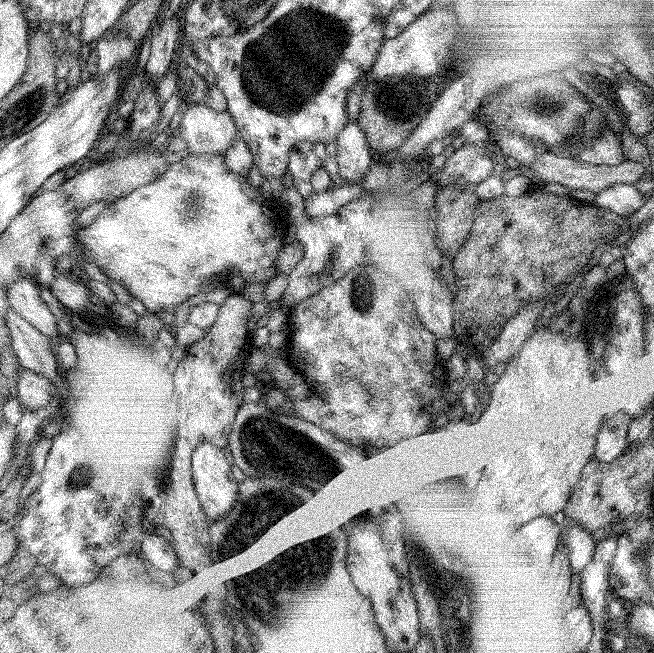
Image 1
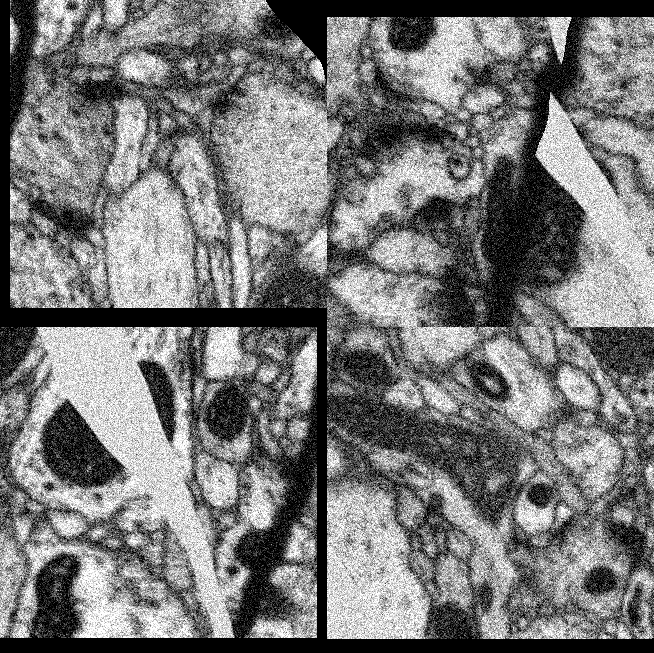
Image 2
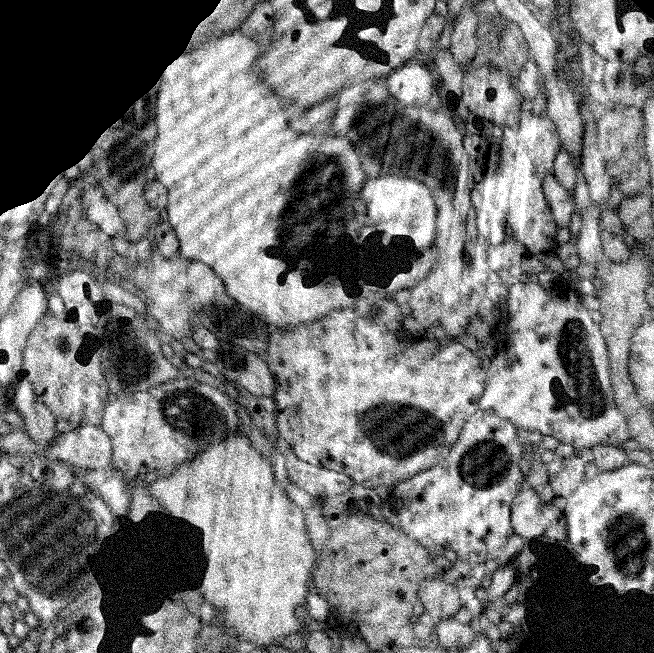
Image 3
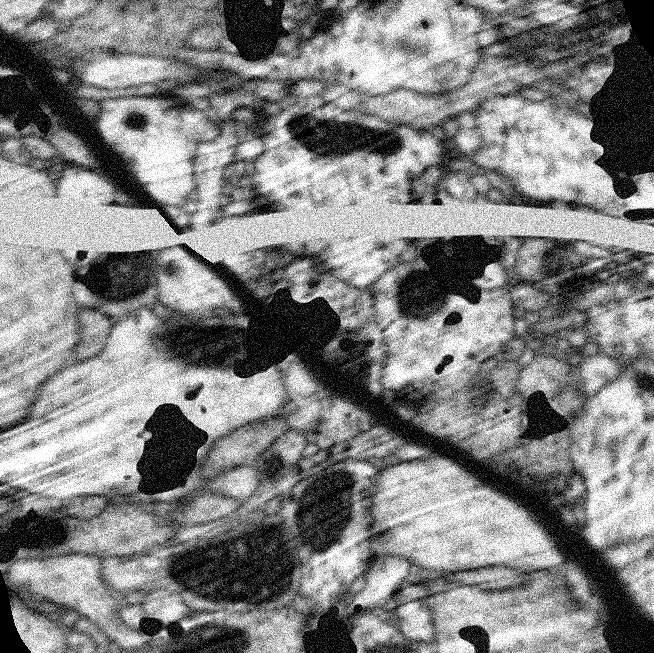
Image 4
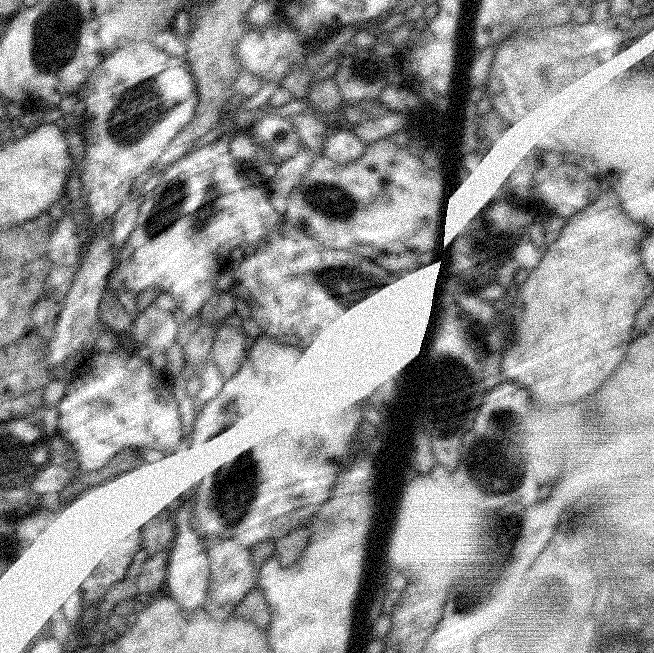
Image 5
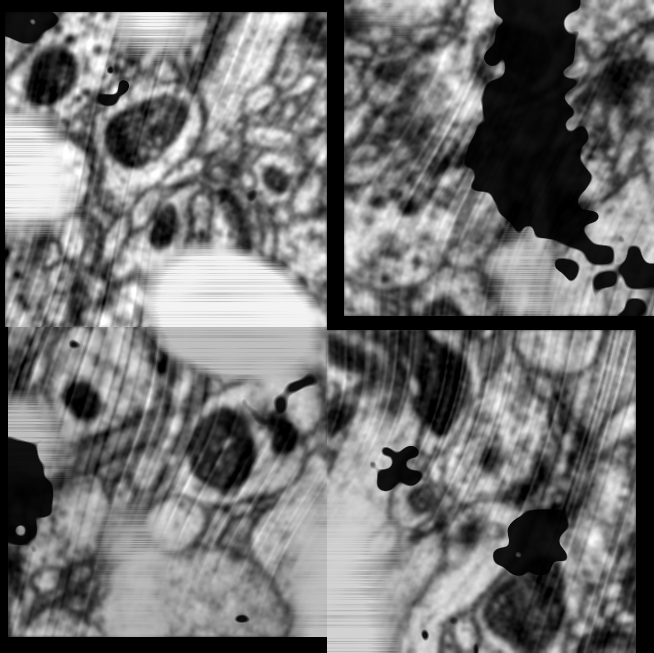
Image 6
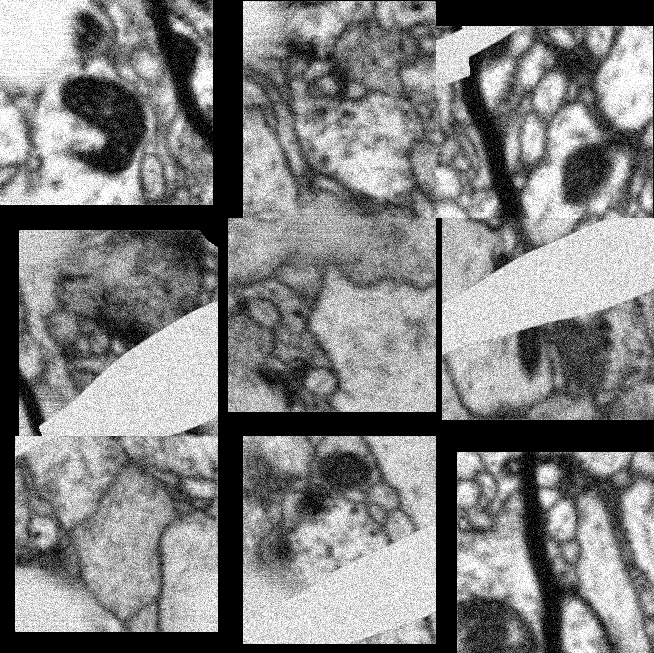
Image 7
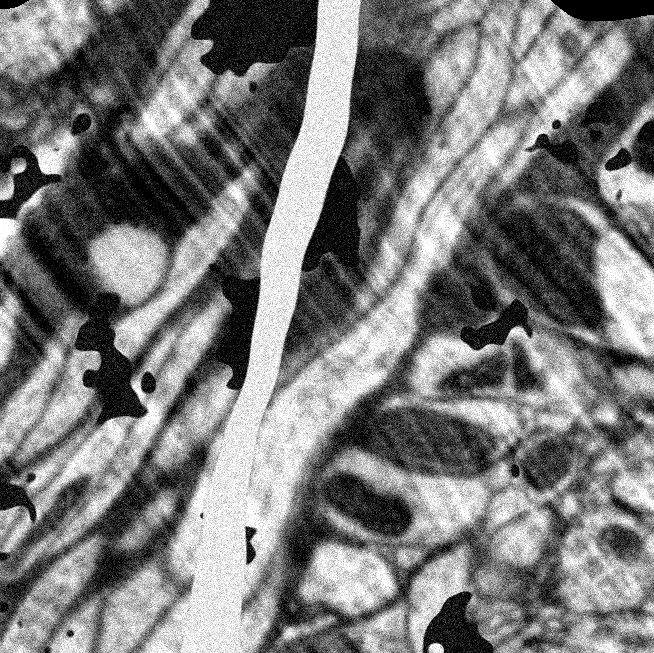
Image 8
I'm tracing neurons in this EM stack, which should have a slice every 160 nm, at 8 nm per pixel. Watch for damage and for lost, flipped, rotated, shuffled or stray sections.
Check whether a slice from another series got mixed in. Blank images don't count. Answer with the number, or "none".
8

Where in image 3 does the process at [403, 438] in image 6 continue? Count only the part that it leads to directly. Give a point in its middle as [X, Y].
[257, 210]

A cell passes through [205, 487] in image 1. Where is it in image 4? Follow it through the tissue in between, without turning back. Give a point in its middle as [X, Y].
[198, 275]

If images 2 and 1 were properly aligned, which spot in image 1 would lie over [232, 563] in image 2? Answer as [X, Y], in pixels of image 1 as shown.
[332, 235]

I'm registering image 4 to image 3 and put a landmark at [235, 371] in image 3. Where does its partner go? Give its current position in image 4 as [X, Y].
[293, 454]

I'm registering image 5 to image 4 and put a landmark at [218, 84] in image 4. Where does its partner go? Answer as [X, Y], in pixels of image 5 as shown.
[83, 326]

